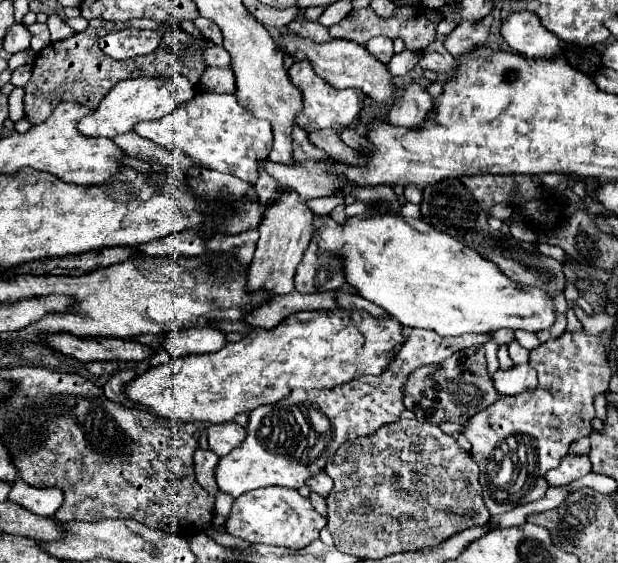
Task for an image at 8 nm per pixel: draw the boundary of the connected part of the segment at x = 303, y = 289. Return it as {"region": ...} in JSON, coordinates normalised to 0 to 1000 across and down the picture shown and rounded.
{"region":[[[503,432],[477,485],[477,517],[484,520],[526,520],[558,506],[552,485],[555,467],[539,453],[513,453],[513,432]]]}

